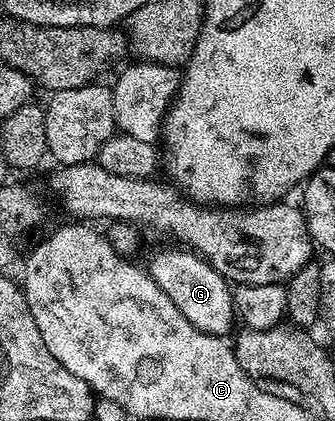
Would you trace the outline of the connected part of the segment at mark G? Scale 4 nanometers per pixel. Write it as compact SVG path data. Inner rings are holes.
M179 246L171 247L175 248L167 248L152 258L149 265L151 280L157 282L165 294L169 294L173 306L177 306L177 310L185 314L193 326L197 326L197 330L210 336L230 337L231 327L237 324L232 285L221 274L217 274L217 270L213 270L213 266L202 256Z

